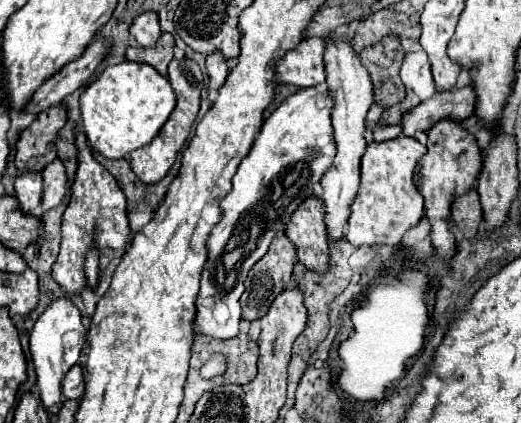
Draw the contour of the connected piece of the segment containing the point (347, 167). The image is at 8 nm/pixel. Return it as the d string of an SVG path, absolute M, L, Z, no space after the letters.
M331 36L331 48L327 48L327 86L329 86L329 96L333 100L331 116L333 116L333 128L335 128L337 156L333 160L333 166L321 178L321 186L323 186L321 200L325 202L325 212L327 212L325 224L327 224L329 236L337 240L345 232L349 204L355 198L355 192L359 186L359 164L367 148L365 116L373 104L373 84L365 66L359 62L359 56L355 56L351 44L335 44L335 36Z

